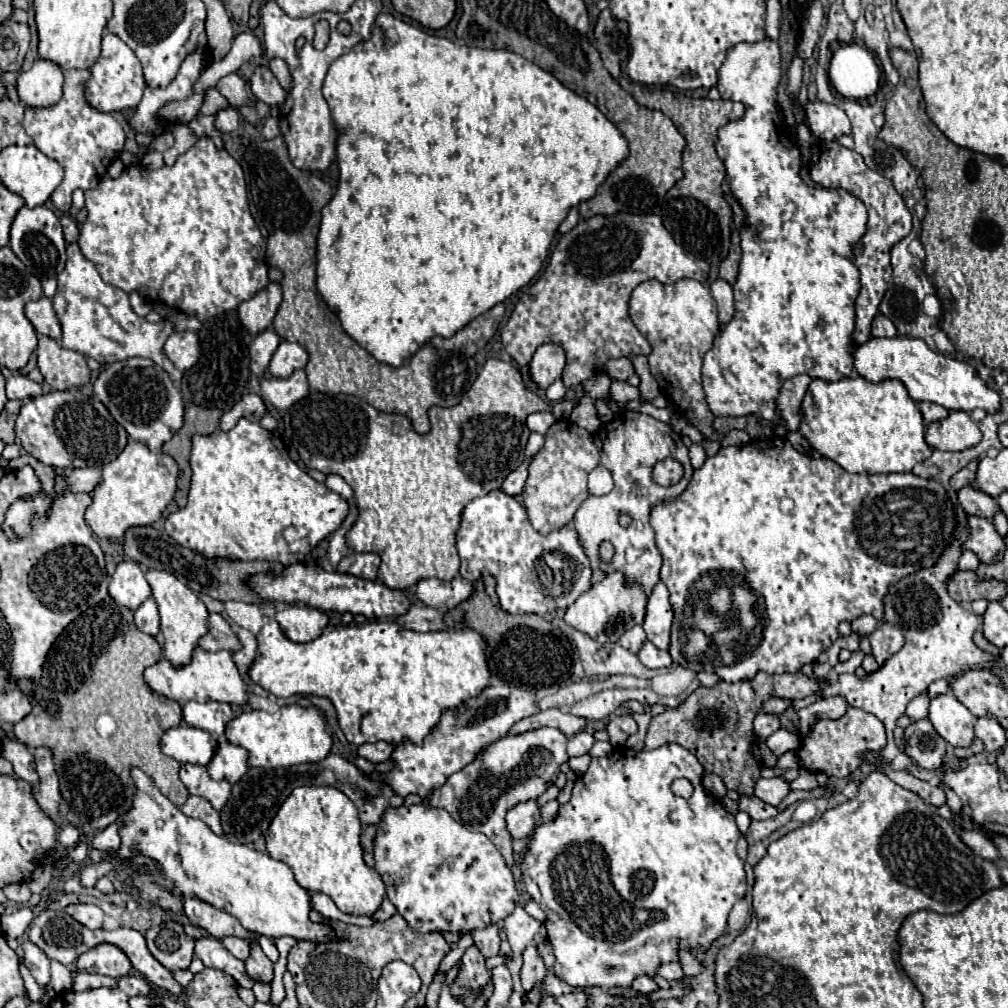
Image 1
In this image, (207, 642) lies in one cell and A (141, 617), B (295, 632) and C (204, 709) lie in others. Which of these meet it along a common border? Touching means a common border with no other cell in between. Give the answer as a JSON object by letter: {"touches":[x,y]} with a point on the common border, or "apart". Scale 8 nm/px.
{"A":"apart","B":"apart","C":"apart"}

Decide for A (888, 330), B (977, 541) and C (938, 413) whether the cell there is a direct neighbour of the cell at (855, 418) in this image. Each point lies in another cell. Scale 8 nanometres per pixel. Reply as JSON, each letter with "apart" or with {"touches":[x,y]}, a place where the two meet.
{"A":"apart","B":"apart","C":{"touches":[921,413]}}

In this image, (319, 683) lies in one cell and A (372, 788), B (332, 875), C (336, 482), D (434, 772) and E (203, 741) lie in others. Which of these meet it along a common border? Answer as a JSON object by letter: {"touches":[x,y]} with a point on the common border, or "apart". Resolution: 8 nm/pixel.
{"A":"apart","B":"apart","C":"apart","D":{"touches":[438,720]},"E":"apart"}

